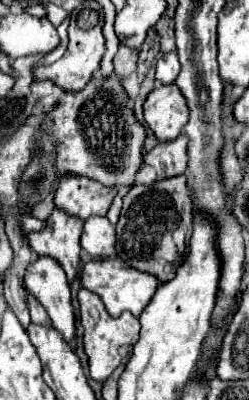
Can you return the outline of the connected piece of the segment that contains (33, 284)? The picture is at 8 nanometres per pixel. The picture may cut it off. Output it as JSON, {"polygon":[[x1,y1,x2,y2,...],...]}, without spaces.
{"polygon":[[39,257,37,261,33,261,33,265,29,265,25,273,25,287,47,309,53,327,67,341,73,341,75,315,73,315,73,305,71,305,69,281,61,265,57,265,57,261,49,257]]}

